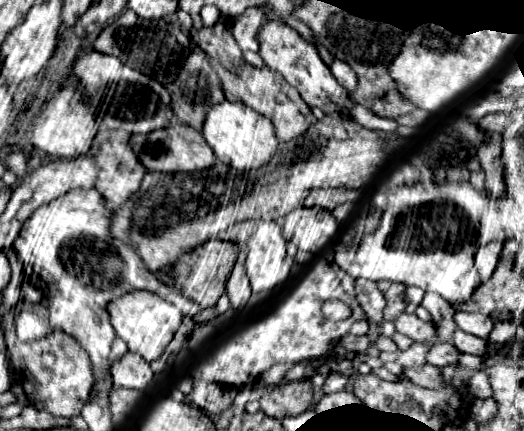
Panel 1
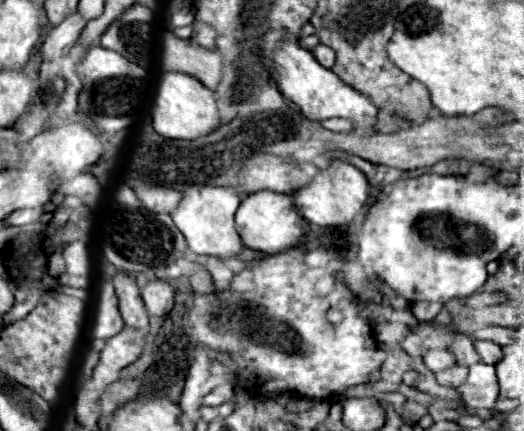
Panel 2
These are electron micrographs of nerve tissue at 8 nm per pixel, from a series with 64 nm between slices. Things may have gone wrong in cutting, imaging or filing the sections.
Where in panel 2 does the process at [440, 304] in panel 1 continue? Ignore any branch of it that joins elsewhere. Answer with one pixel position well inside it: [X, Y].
[462, 348]

